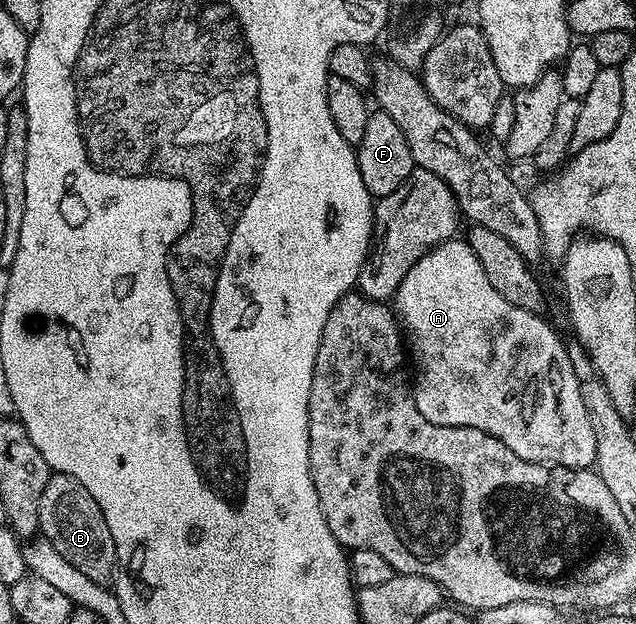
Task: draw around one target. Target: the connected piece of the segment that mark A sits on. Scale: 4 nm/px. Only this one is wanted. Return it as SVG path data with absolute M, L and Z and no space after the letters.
M452 237L439 243L429 253L425 253L425 257L421 257L421 261L417 261L417 265L413 265L413 269L409 269L409 273L405 273L393 300L393 310L401 324L406 346L409 348L410 362L413 367L413 362L415 362L415 367L419 370L419 380L414 380L413 383L413 394L417 409L421 409L421 417L425 417L425 421L433 421L433 425L442 427L481 429L485 433L497 437L497 441L501 441L506 447L513 449L513 453L517 453L517 457L521 457L525 461L572 469L587 469L594 464L597 441L593 433L593 425L589 425L585 405L581 401L581 389L577 377L573 373L573 365L569 365L567 343L559 340L558 333L542 319L544 317L542 314L526 311L505 301L505 297L501 297L501 293L497 293L497 289L493 289L493 285L489 285L489 277L485 277L485 269L481 269L481 261L477 261L473 249L466 241L459 237Z

